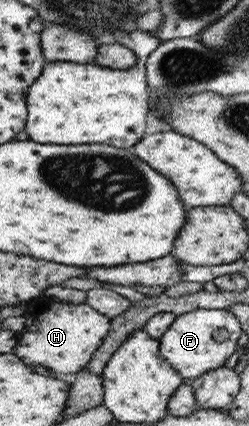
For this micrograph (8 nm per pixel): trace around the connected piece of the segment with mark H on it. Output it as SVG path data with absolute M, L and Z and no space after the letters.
M50 297L37 312L27 312L26 326L19 333L17 354L27 364L45 364L59 374L75 374L94 358L110 332L111 320L85 301L64 303Z

